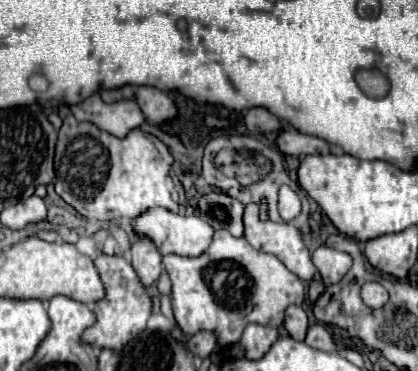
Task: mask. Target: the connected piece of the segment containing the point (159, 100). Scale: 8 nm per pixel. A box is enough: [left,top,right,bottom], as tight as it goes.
[134,86,176,122]

